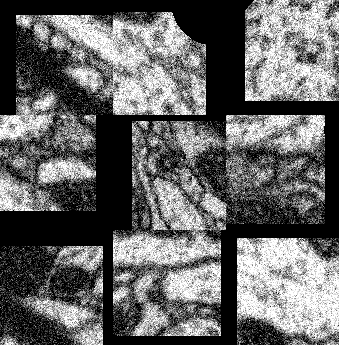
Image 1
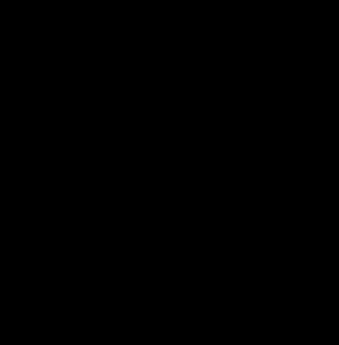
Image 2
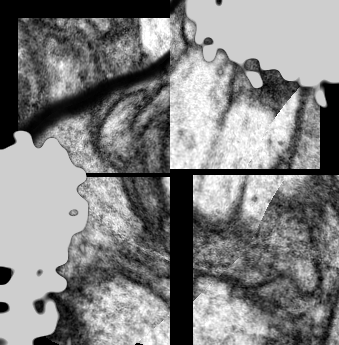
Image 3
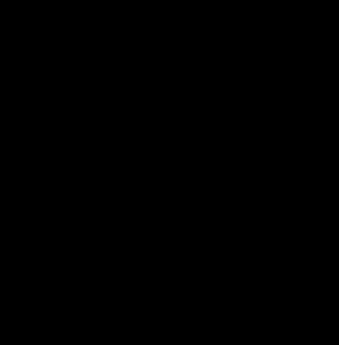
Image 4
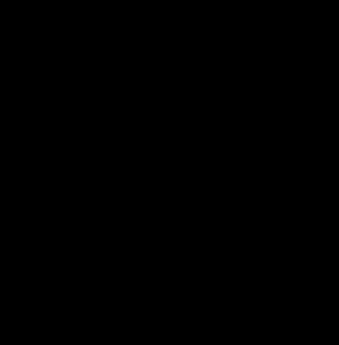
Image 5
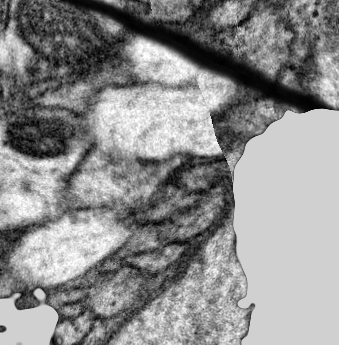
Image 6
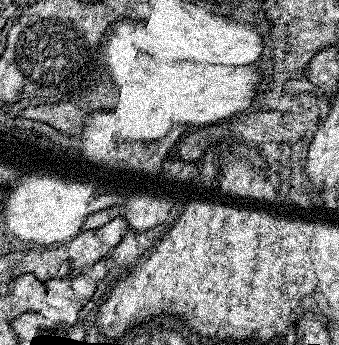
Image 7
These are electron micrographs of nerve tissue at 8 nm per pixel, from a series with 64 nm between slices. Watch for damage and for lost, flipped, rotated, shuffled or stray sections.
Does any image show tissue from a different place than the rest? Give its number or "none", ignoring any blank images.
1

